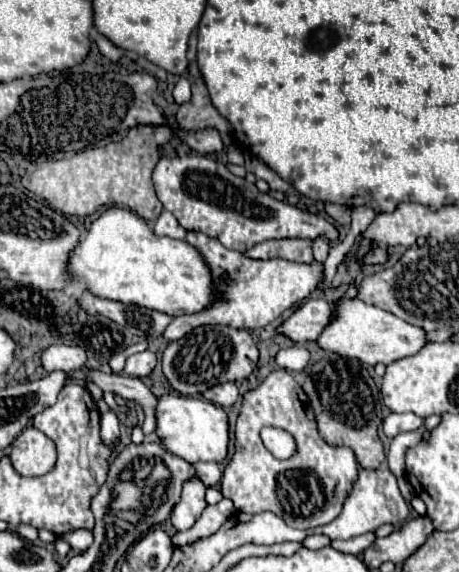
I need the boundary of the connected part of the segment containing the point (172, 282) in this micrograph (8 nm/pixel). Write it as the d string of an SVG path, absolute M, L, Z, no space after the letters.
M109 207L95 219L71 255L69 269L75 279L87 283L93 295L149 307L171 317L205 311L217 301L213 275L201 253L179 239L159 237L133 211Z

